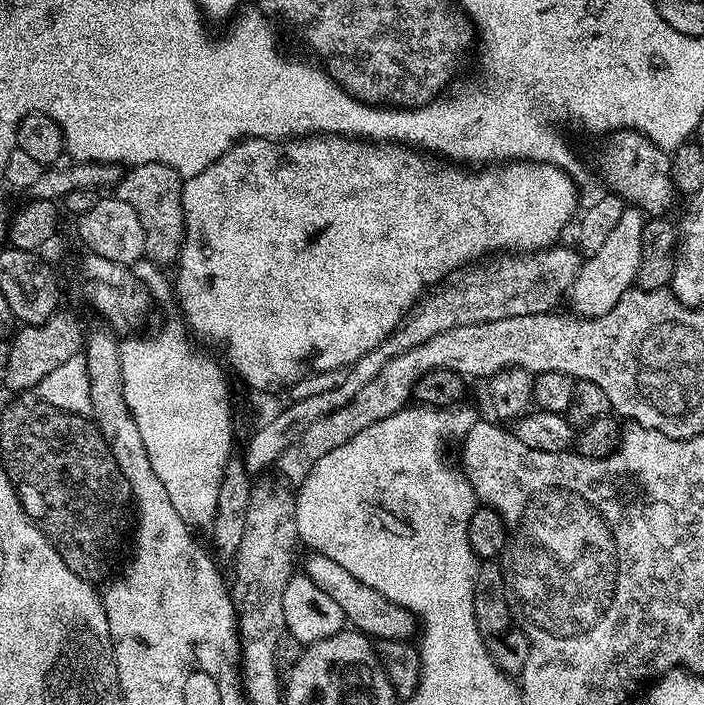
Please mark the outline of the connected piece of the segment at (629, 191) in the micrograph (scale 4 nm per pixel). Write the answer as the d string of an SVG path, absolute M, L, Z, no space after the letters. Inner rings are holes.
M624 130L600 156L600 172L611 191L621 196L629 205L643 210L649 217L660 218L678 200L678 193L672 181L672 161L665 149L651 144L645 136L631 130Z

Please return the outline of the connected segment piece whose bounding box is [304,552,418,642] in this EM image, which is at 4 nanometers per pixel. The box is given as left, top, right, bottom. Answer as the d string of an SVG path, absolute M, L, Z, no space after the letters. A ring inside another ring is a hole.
M313 553L309 558L306 568L306 575L320 590L336 601L340 606L347 623L365 636L382 640L403 640L411 641L418 632L418 621L412 613L405 608L391 604L384 596L378 594L370 586L358 582L352 574L347 573L338 562L328 559L320 553Z

